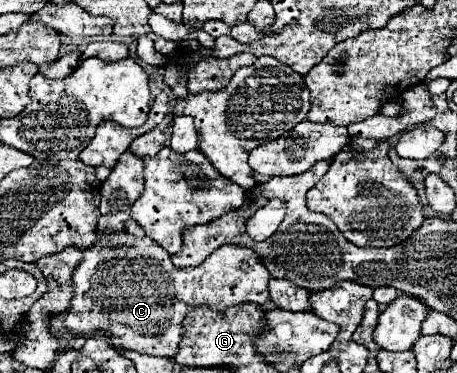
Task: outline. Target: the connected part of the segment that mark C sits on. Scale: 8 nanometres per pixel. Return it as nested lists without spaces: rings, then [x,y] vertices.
[[[125,231],[117,233],[97,233],[95,245],[81,249],[83,259],[73,271],[73,289],[75,295],[71,299],[71,307],[65,313],[65,327],[75,335],[115,335],[121,339],[125,351],[137,351],[157,357],[173,357],[177,353],[177,345],[181,341],[181,323],[191,307],[209,305],[217,311],[223,311],[231,305],[239,305],[245,301],[253,301],[257,305],[265,305],[271,301],[267,283],[271,279],[269,271],[263,267],[259,255],[249,247],[235,247],[225,243],[219,251],[213,251],[199,267],[195,269],[177,269],[169,253],[157,245],[149,237],[135,237]]]

